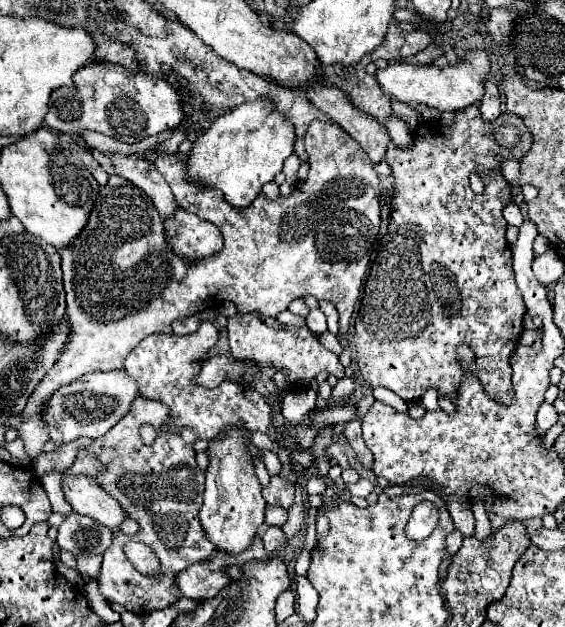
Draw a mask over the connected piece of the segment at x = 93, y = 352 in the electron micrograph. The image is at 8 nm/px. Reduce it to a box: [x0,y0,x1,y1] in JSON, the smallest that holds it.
[16,120,382,460]

